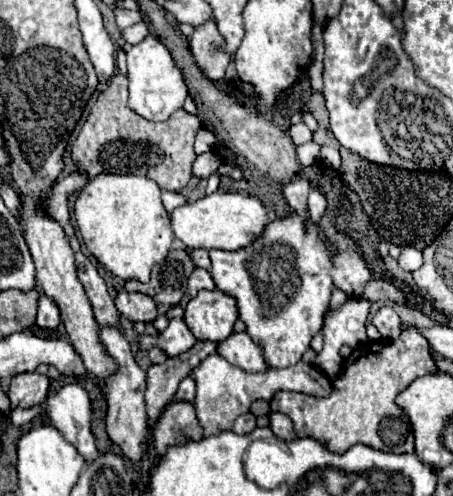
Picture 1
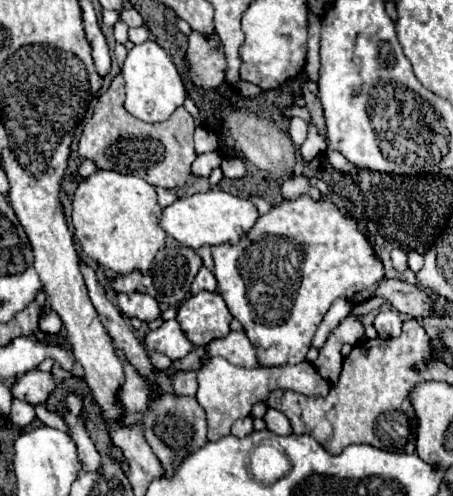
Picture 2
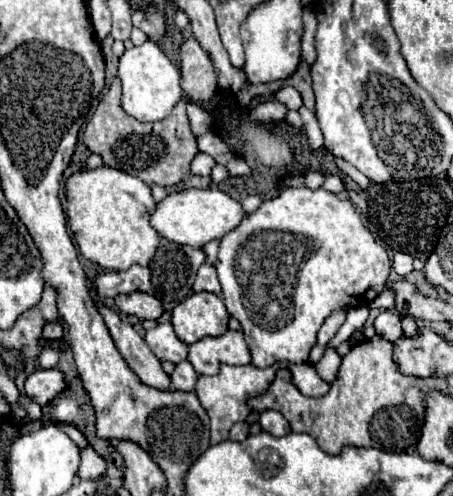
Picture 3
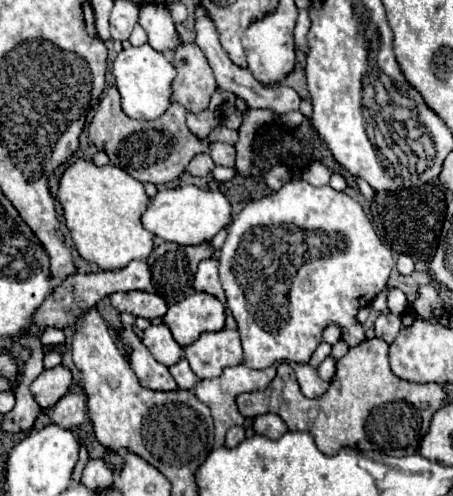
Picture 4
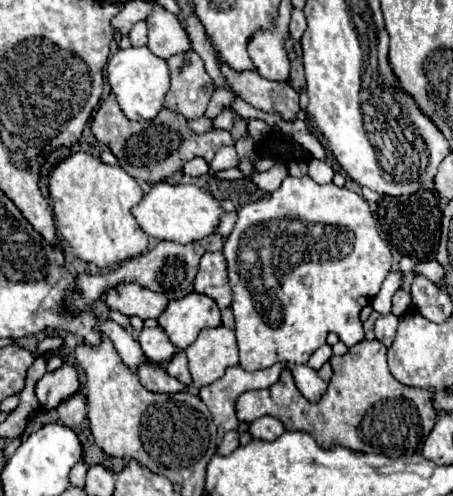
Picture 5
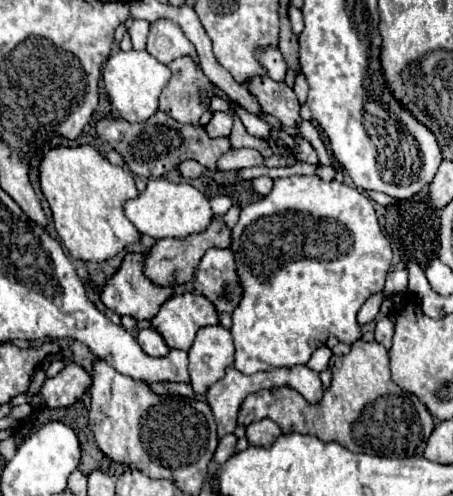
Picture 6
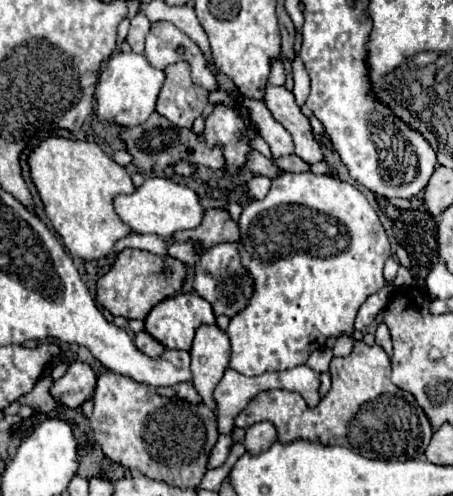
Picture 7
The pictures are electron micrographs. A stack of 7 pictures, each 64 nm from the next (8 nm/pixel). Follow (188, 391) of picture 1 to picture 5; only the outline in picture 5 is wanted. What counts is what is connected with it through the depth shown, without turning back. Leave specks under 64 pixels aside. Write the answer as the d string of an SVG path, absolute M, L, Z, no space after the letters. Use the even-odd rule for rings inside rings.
M176 352L176 356L168 364L162 364L162 366L166 366L168 374L174 376L176 380L180 380L184 386L192 384L192 376L188 372L188 362L186 362L186 354L184 352Z

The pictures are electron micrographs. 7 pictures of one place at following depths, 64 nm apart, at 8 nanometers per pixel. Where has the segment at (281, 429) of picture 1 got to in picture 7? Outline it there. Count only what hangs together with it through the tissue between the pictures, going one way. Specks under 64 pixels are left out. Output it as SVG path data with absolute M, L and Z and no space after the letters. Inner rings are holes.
M258 422L246 430L246 450L252 454L260 454L268 450L276 440L276 428L272 422Z

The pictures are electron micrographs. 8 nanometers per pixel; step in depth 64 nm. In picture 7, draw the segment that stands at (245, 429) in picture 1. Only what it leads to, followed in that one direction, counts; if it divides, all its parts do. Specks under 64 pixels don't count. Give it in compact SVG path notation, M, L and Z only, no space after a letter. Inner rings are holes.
M220 436L218 442L216 442L216 446L214 446L214 450L212 450L212 454L210 454L208 468L218 468L218 466L222 466L222 464L226 462L228 454L230 454L230 446L232 446L232 444L234 444L232 436Z

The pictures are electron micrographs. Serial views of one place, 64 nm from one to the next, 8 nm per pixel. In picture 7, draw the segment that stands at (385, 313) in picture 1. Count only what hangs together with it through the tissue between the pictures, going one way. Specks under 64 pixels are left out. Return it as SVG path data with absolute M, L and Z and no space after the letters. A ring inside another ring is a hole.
M384 322L378 324L378 330L376 330L376 344L380 344L384 348L386 354L392 354L392 342L390 342L390 332L388 332L388 326Z

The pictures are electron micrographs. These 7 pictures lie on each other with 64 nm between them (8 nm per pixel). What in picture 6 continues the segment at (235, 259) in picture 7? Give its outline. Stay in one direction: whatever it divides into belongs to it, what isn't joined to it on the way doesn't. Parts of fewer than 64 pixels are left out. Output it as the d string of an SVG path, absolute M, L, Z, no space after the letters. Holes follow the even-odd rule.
M210 248L202 256L194 276L194 290L206 296L218 312L232 312L238 306L242 290L236 276L234 254L228 248Z

